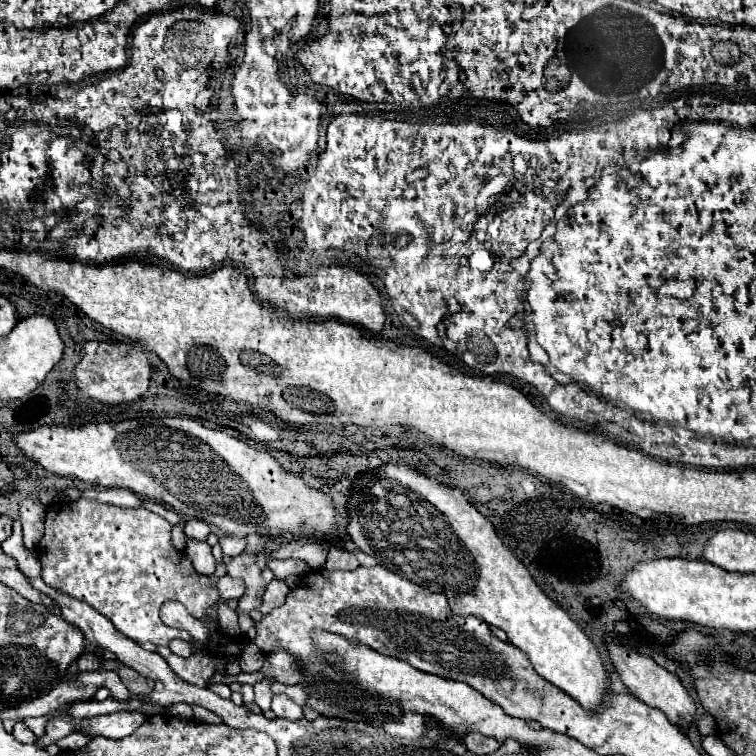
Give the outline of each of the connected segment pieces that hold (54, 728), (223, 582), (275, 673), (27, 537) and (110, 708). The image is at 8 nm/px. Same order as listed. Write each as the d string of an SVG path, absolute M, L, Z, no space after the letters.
M58 718L48 720L48 724L46 724L46 734L36 742L36 746L44 748L44 746L48 746L48 744L54 744L56 740L68 736L70 732L72 732L72 724L70 724L70 722L58 720Z
M228 574L222 576L222 578L218 580L218 592L220 592L218 604L228 602L230 598L242 598L244 590L246 590L246 584L244 584L242 578L232 578L232 576L228 576Z
M274 650L274 654L266 656L266 662L264 662L260 672L256 672L256 674L240 672L240 674L234 676L222 676L219 673L215 673L208 681L207 687L218 683L230 685L233 682L256 684L256 682L260 682L264 678L272 678L272 680L282 682L282 684L298 684L298 682L302 682L302 674L298 672L298 668L294 664L294 658L290 658L290 654L284 652L284 650L280 650L280 652Z
M24 500L22 508L20 508L20 520L22 520L22 528L24 528L24 546L26 550L34 550L42 538L42 530L44 530L44 514L46 514L46 506L36 504L32 500Z
M86 700L86 702L74 702L74 704L70 706L70 716L74 716L74 718L88 718L88 716L110 714L110 712L118 712L118 710L120 710L118 702Z

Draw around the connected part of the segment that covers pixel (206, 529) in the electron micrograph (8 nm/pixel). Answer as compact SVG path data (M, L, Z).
M188 520L184 526L184 534L196 540L206 540L206 536L210 534L210 526L204 524L202 520Z

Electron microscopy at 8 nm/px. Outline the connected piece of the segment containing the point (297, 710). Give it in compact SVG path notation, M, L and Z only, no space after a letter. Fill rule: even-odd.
M276 694L272 698L272 712L278 714L280 718L288 718L288 720L300 720L300 718L304 718L302 706L298 706L296 702L292 702L284 694Z

